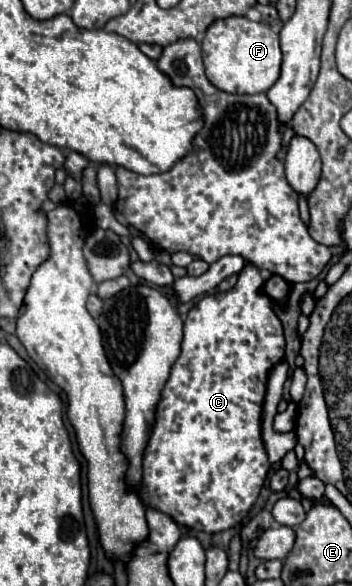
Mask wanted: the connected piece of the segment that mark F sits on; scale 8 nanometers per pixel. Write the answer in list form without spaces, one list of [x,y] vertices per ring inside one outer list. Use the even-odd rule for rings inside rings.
[[[246,16],[216,20],[202,40],[202,58],[208,80],[230,94],[268,92],[278,80],[282,66],[279,35],[266,22],[252,22]]]

